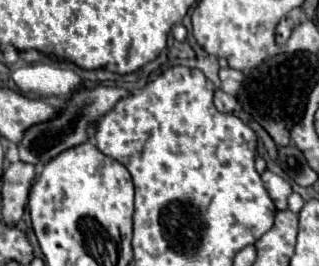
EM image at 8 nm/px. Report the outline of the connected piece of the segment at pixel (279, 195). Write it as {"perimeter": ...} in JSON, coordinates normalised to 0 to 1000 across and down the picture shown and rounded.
{"perimeter":[[[831,639],[818,654],[818,669],[824,669],[824,692],[831,692],[831,714],[843,722],[850,752],[862,759],[862,782],[868,789],[900,789],[900,744],[918,722],[912,692],[900,677],[887,677],[881,662],[856,654],[850,639]]]}

